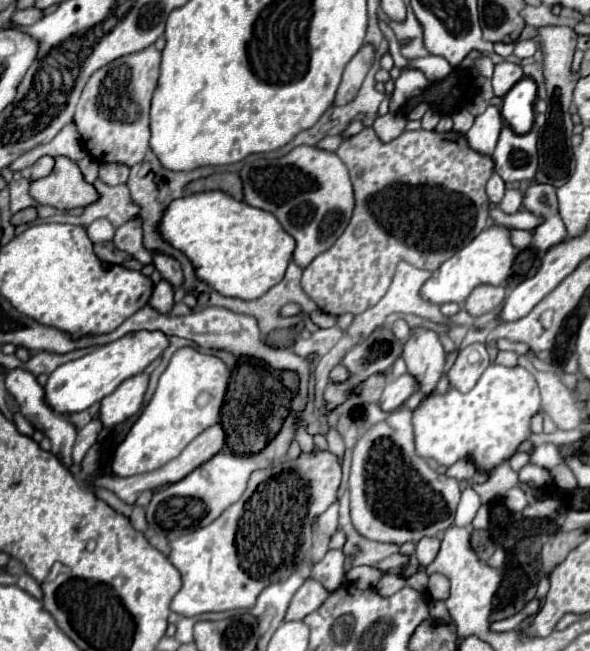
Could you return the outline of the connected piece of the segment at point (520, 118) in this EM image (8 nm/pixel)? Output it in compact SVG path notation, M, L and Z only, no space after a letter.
M522 78L502 98L500 114L516 134L526 134L532 130L536 114L534 102L536 102L536 82L532 78Z

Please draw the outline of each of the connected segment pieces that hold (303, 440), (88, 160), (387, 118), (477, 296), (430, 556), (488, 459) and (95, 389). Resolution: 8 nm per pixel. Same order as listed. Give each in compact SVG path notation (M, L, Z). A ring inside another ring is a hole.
M298 430L296 442L298 442L298 446L300 446L300 450L302 450L304 454L314 454L316 444L314 444L314 438L312 438L306 430Z
M92 156L82 158L82 160L78 162L78 166L80 166L82 176L84 176L84 180L86 180L88 184L92 184L92 182L98 178L98 166L100 166L100 164L98 164Z
M384 114L384 116L376 118L374 130L376 130L376 136L378 136L382 142L390 142L390 140L394 140L396 136L400 136L400 132L404 130L404 126L406 126L406 118L404 118L404 116Z
M482 284L472 290L472 294L466 300L466 310L470 316L482 316L492 310L496 310L506 298L506 288L504 286L492 286L492 284Z
M422 538L416 544L416 558L422 566L428 566L436 558L438 550L440 550L440 540L438 538Z
M490 364L476 386L462 394L454 386L446 394L432 392L412 414L414 446L420 458L432 458L440 466L472 460L478 472L490 472L510 460L530 436L530 420L540 412L540 390L534 376L522 366Z
M134 332L132 336L124 336L112 344L104 344L104 348L96 348L78 360L70 360L58 366L48 376L48 382L44 386L44 402L56 414L82 412L112 394L126 378L140 374L150 362L154 362L164 352L166 346L168 338L160 336L160 332Z

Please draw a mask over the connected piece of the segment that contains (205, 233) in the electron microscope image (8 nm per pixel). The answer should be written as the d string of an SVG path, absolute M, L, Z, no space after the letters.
M222 190L198 192L168 204L158 222L158 234L172 248L186 254L196 276L222 296L256 300L276 286L292 260L294 240L274 214L234 200Z

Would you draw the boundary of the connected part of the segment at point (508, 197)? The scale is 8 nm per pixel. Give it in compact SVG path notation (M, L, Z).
M506 190L502 202L500 202L500 210L506 212L506 214L514 214L520 210L520 204L522 204L522 194L520 190Z

